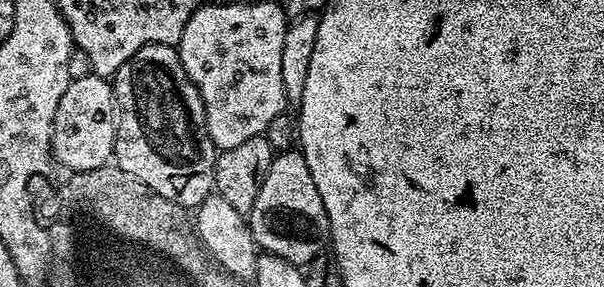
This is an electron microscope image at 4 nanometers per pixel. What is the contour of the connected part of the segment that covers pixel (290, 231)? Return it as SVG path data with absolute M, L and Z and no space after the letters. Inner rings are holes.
M297 148L280 151L274 157L247 217L253 239L264 253L279 256L298 268L308 267L311 260L326 253L331 242L323 196L319 196L319 188L311 180L311 168Z

